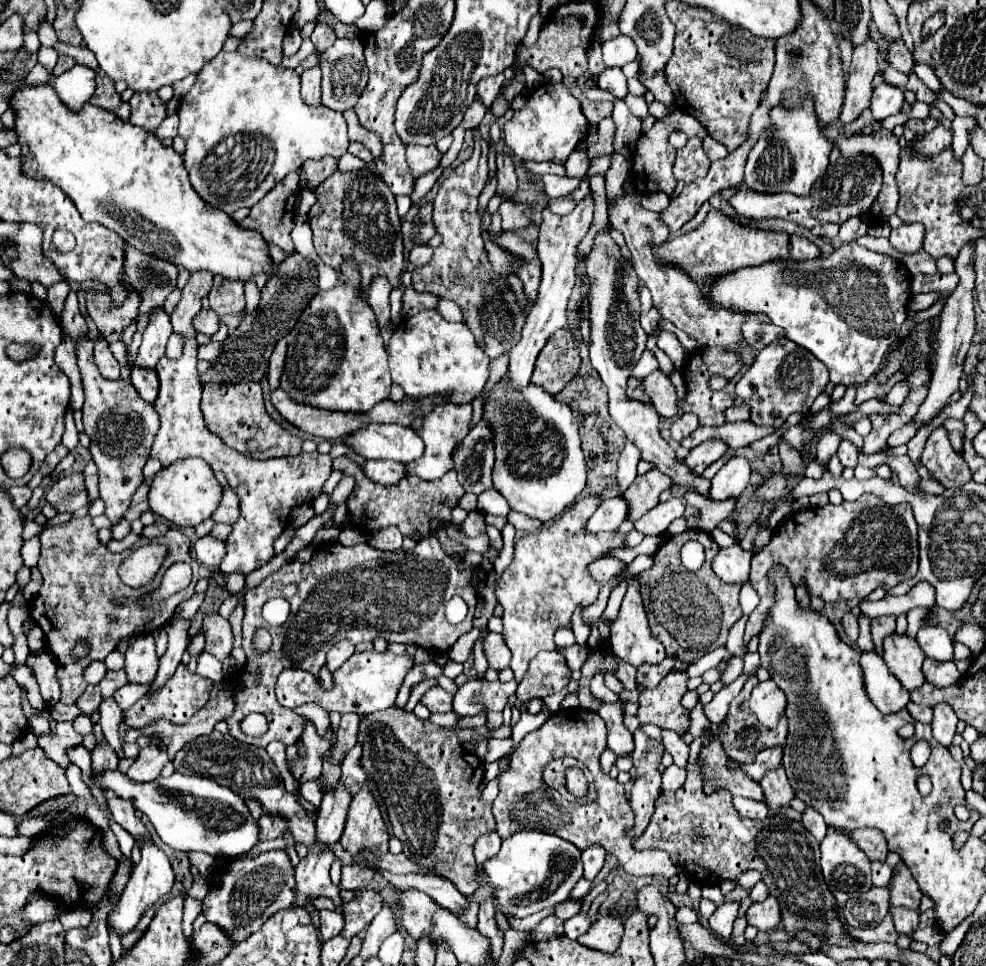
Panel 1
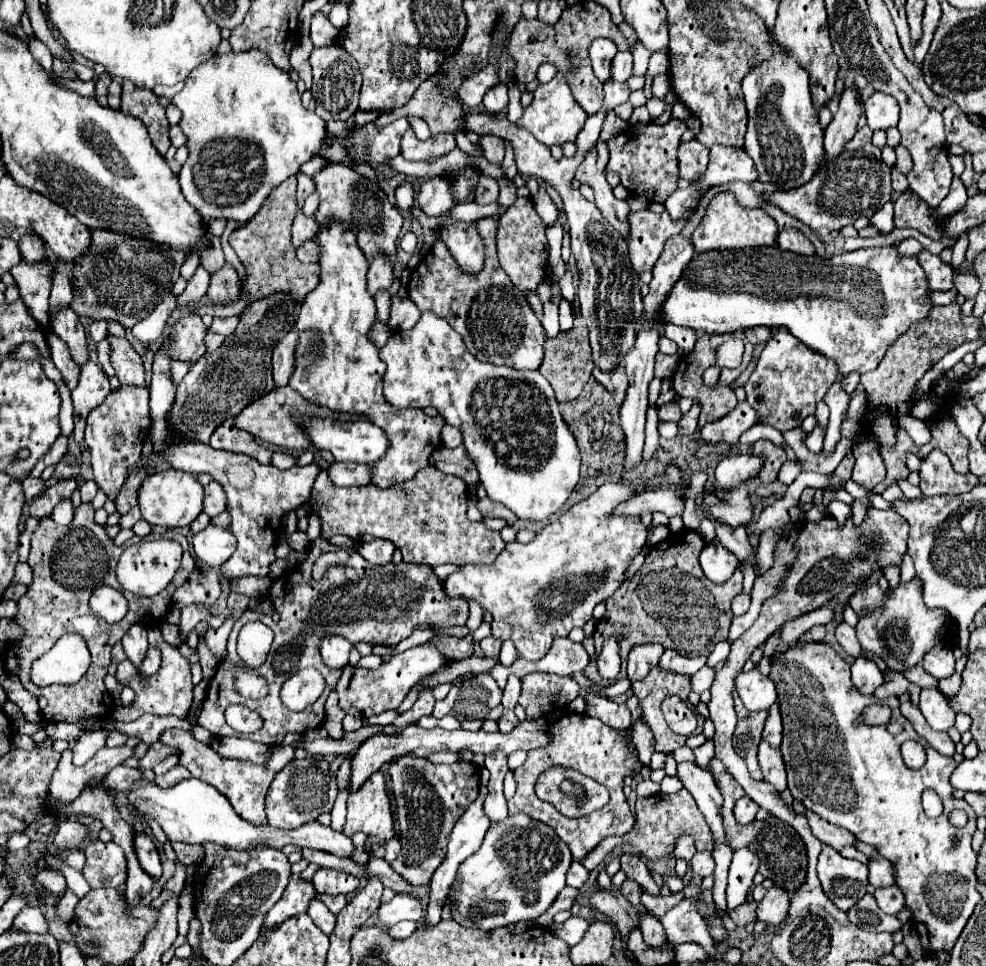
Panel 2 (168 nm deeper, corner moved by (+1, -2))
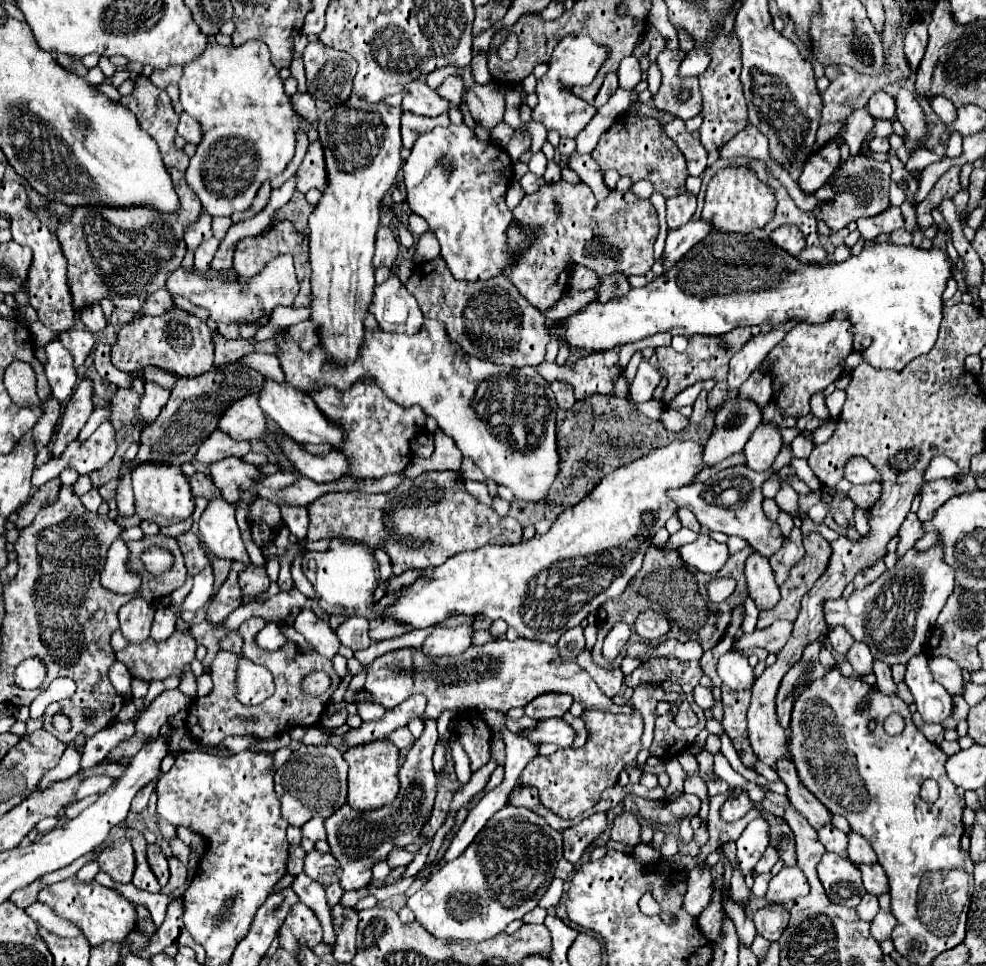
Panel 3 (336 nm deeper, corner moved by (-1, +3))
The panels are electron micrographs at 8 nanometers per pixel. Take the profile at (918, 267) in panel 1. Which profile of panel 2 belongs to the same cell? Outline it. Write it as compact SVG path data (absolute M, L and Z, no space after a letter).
M922 250L918 254L918 260L920 260L920 264L930 280L930 290L952 290L954 288L952 264L942 262L940 256L930 254L928 250Z

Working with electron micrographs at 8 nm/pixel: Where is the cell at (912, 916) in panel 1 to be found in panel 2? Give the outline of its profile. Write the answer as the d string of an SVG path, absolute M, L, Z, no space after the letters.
M898 886L890 888L874 888L874 898L882 912L896 916L900 910L904 910L904 896Z

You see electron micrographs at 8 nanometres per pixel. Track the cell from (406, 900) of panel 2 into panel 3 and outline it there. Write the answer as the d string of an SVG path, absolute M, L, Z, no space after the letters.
M504 805L498 813L490 817L486 827L472 841L472 845L460 857L444 863L442 869L432 873L432 877L428 877L422 889L418 889L412 897L406 899L406 905L414 911L416 921L440 939L486 941L504 931L514 919L522 919L538 905L554 879L556 865L562 859L562 853L562 833L552 829L544 817L526 807Z

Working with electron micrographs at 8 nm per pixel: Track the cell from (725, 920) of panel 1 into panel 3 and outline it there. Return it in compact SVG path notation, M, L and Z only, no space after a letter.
M762 817L754 819L744 829L744 833L736 841L736 845L738 845L738 853L736 853L738 871L742 875L750 875L754 871L756 863L760 861L762 853L768 847L768 823Z

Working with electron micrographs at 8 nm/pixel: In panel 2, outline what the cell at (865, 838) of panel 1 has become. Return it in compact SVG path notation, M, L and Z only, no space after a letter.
M806 810L806 818L808 818L808 824L810 824L810 830L812 834L826 846L832 846L836 850L844 848L844 846L852 846L856 836L852 832L848 832L846 828L840 828L840 826L834 826L830 824L828 820L820 818L818 814Z

